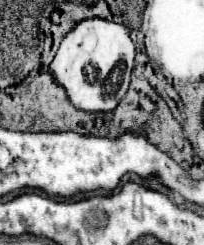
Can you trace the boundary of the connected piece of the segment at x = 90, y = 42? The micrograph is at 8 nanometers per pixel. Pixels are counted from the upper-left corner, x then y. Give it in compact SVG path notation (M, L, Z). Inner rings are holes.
M93 18L79 22L61 42L49 74L53 82L65 90L69 102L83 112L111 112L123 100L129 88L133 70L135 44L129 38L129 28L113 20Z

